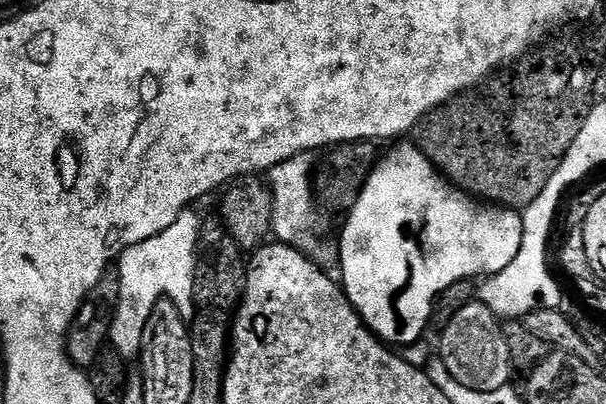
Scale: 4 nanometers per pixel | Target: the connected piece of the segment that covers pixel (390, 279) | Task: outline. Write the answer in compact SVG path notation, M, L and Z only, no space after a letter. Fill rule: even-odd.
M418 144L399 145L382 154L357 203L346 214L341 251L337 254L339 269L343 272L341 288L363 318L364 325L380 342L391 347L411 345L422 339L431 321L435 300L450 285L466 277L483 279L500 273L511 260L517 259L522 222L520 210L494 203L480 204L474 196L451 184L419 150Z

